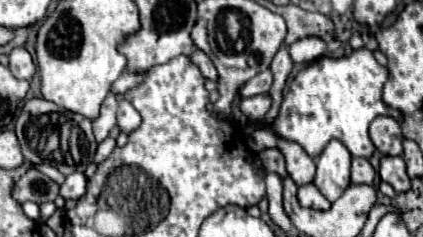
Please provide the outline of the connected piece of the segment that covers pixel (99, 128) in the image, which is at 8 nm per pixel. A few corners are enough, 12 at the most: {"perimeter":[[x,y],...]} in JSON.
{"perimeter":[[110,93],[92,123],[96,141],[102,143],[116,125],[118,101]]}

